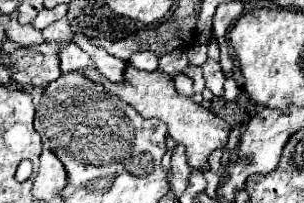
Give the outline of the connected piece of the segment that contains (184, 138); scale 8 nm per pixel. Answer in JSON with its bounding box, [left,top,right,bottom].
[77,65,231,169]

